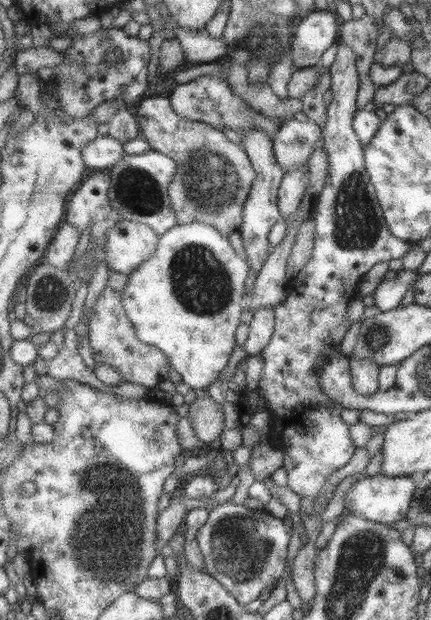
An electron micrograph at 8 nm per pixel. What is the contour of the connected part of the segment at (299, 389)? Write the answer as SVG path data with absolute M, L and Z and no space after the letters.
M341 42L337 45L335 60L329 68L331 100L329 106L326 106L326 121L321 137L328 158L327 179L318 192L311 214L315 223L313 250L305 266L289 279L283 302L271 308L274 314L274 331L265 348L258 354L262 358L262 369L257 389L263 395L264 406L267 406L272 419L272 427L269 428L267 436L283 456L282 467L286 470L287 487L300 496L308 511L314 509L314 502L320 496L328 476L342 467L350 467L355 448L349 437L348 425L341 421L342 406L320 389L318 368L334 354L341 353L340 344L350 325L347 322L347 305L351 299L356 298L358 283L363 274L377 262L401 258L412 245L391 236L365 171L363 145L352 127L359 86L356 59L349 47Z

